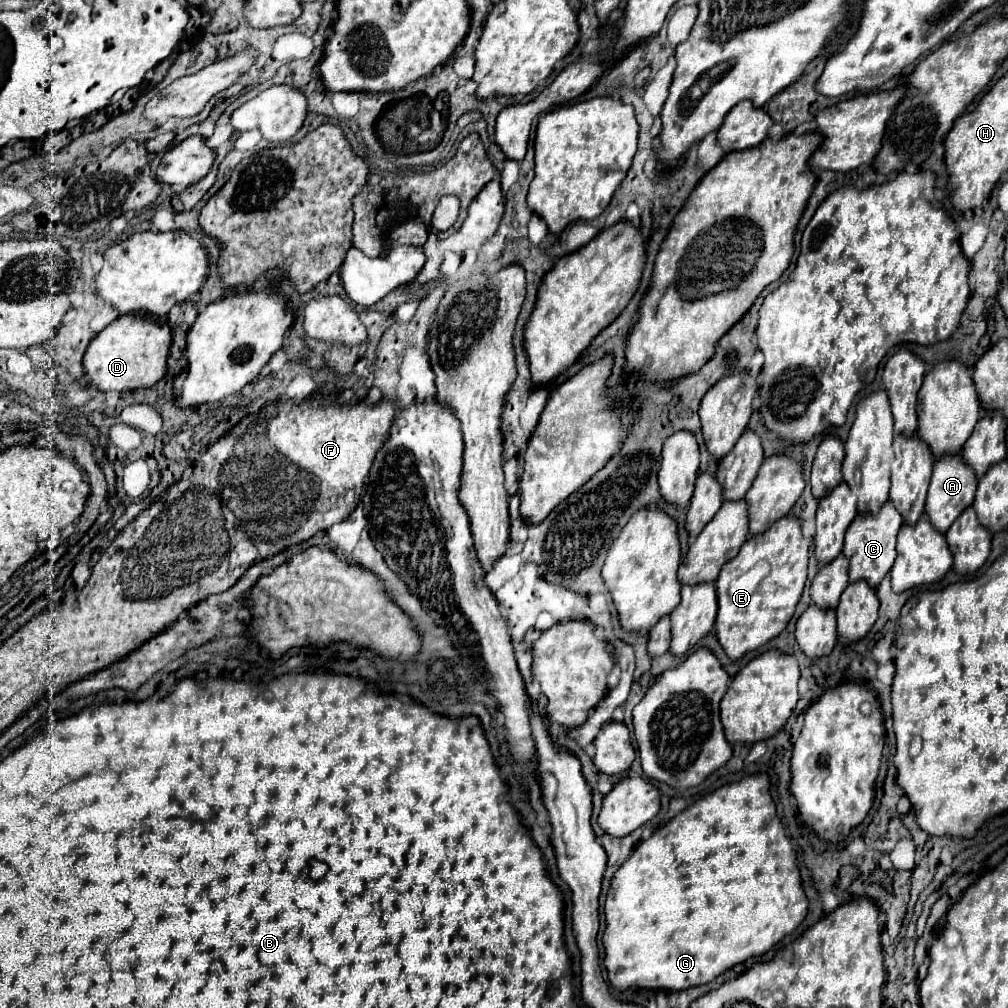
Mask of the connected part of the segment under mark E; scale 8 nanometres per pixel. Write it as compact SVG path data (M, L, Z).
M784 516L764 534L752 534L738 556L724 564L716 580L716 636L730 660L738 660L746 652L760 648L786 628L804 590L808 554L810 540L804 536L800 520Z

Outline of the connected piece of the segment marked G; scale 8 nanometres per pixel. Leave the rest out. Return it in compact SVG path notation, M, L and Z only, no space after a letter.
M752 774L752 776L746 776L738 782L726 784L722 788L702 796L692 806L688 806L686 810L676 814L668 824L658 828L650 838L642 840L636 846L636 850L632 850L630 858L616 870L610 890L608 890L608 896L606 896L604 910L606 910L606 922L608 922L608 928L604 934L604 946L606 946L604 964L608 970L610 984L614 984L614 988L618 988L618 990L626 990L632 986L648 988L648 990L686 990L690 986L700 986L700 984L714 980L718 974L726 972L728 968L732 968L748 958L760 956L766 950L770 950L774 944L778 944L786 934L790 934L804 920L804 916L808 912L808 898L802 888L796 850L794 850L790 838L786 836L786 830L776 814L776 804L770 794L768 776Z

